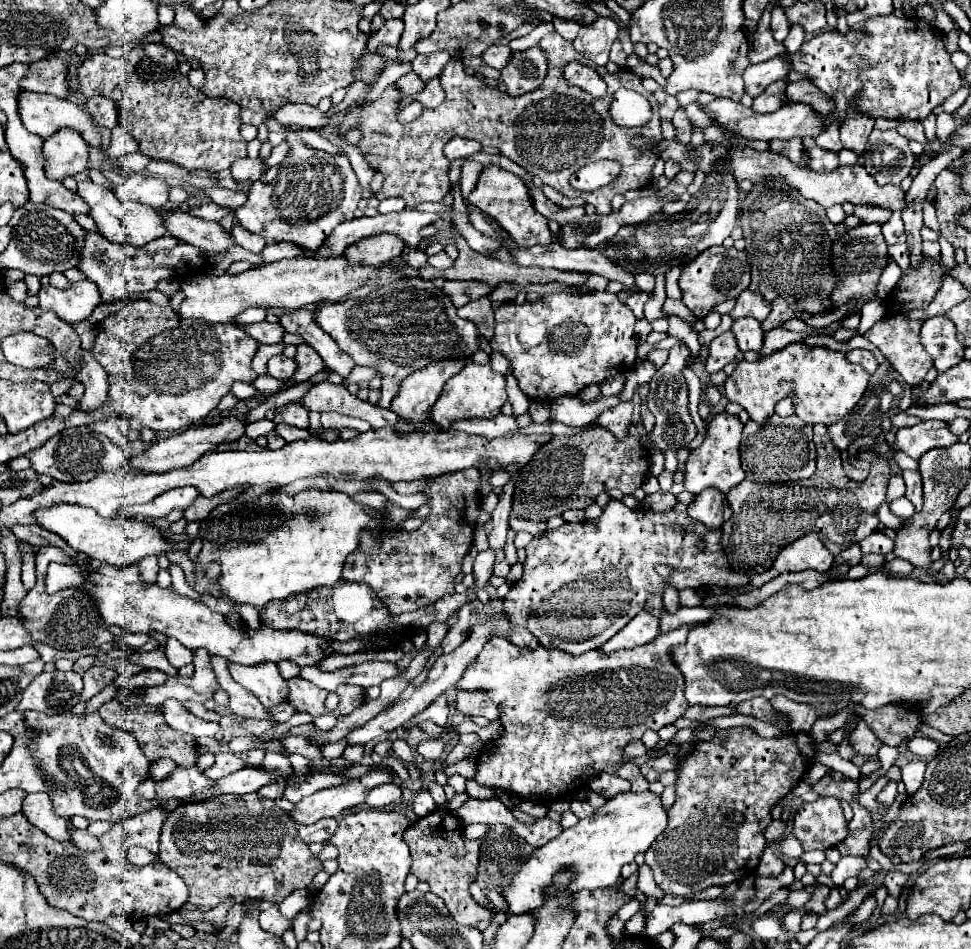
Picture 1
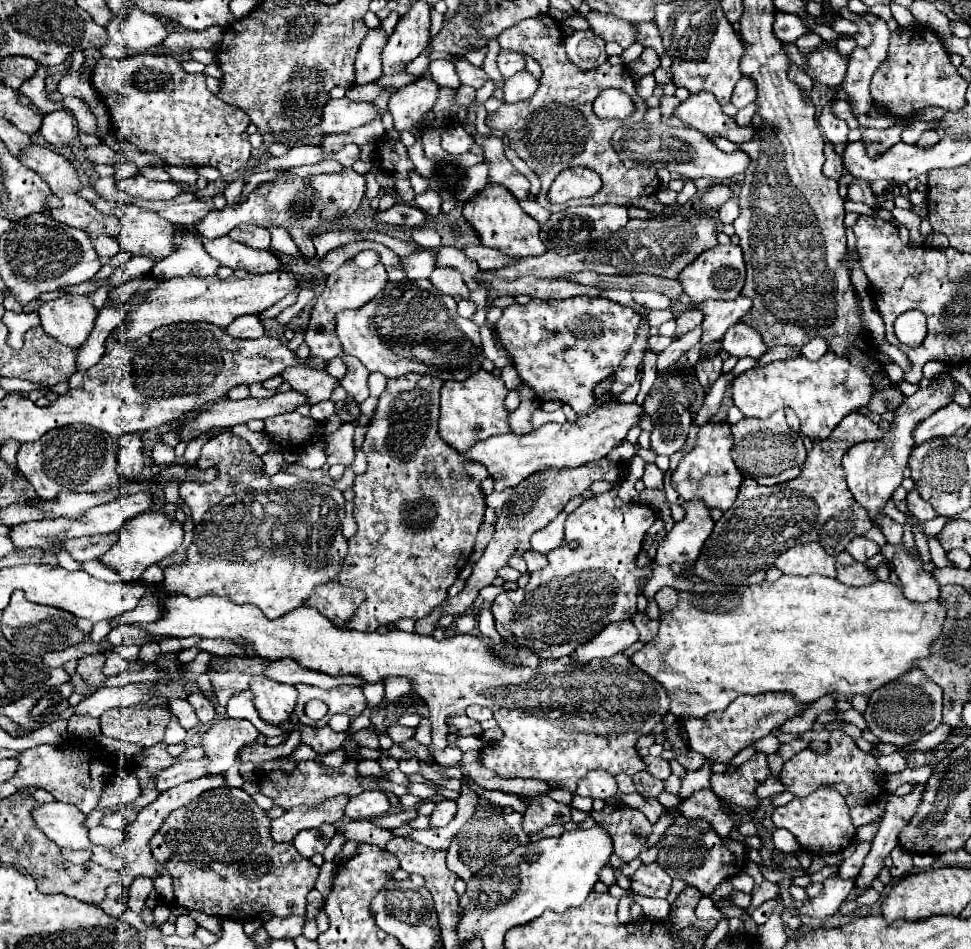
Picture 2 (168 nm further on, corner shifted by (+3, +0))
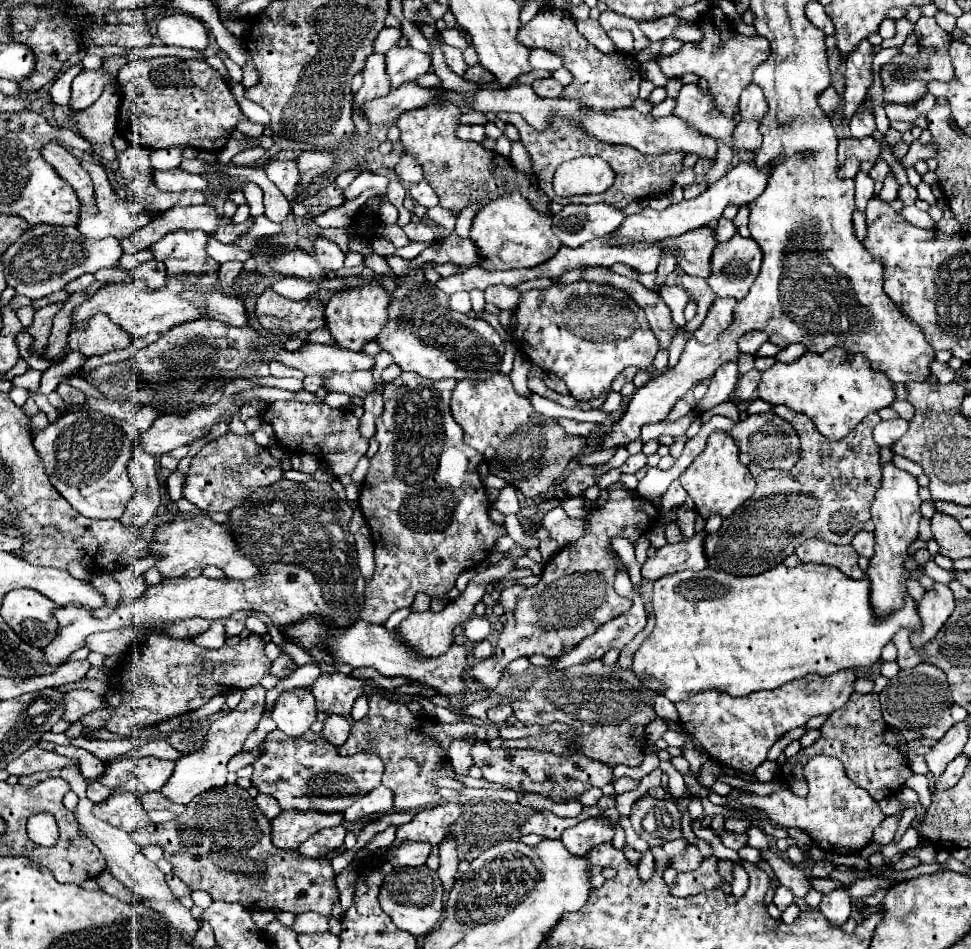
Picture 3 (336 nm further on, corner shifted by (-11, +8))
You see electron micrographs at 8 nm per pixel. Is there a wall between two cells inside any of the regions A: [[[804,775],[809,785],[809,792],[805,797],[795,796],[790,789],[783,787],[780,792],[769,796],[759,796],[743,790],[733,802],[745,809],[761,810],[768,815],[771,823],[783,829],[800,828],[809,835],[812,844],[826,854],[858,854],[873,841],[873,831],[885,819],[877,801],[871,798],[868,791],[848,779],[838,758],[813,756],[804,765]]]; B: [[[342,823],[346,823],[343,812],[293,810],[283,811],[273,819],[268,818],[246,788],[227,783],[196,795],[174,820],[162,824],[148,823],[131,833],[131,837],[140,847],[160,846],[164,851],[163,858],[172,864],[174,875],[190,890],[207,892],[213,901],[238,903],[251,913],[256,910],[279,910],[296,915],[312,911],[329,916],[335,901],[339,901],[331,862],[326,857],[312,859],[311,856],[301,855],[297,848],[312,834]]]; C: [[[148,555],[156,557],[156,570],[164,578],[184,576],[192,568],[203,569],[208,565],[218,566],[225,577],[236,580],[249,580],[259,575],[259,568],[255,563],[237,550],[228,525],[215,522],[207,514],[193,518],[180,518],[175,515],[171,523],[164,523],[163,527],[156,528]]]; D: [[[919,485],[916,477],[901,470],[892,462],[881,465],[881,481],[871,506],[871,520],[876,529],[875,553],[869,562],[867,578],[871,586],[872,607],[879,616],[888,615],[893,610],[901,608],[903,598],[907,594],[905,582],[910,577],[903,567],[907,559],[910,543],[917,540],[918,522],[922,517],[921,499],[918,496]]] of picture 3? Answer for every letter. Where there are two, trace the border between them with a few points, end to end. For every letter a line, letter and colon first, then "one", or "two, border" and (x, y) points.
A: one
B: two, border (271, 819), (271, 841), (277, 847), (296, 850)
C: one
D: one

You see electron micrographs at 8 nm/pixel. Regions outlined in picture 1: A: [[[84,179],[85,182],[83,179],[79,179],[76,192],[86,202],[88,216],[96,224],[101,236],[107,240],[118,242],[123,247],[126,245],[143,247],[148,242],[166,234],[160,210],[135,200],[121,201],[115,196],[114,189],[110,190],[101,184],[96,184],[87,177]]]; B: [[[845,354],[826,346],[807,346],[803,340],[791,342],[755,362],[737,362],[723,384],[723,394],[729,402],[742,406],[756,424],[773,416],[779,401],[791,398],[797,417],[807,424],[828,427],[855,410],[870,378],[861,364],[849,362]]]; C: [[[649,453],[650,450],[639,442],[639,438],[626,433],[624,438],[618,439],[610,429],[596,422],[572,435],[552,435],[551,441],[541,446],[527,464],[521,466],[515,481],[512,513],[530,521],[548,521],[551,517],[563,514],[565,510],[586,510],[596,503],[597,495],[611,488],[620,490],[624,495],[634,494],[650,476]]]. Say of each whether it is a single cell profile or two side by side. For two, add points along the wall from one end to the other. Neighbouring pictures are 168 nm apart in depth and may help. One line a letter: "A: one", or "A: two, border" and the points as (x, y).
A: one
B: one
C: one

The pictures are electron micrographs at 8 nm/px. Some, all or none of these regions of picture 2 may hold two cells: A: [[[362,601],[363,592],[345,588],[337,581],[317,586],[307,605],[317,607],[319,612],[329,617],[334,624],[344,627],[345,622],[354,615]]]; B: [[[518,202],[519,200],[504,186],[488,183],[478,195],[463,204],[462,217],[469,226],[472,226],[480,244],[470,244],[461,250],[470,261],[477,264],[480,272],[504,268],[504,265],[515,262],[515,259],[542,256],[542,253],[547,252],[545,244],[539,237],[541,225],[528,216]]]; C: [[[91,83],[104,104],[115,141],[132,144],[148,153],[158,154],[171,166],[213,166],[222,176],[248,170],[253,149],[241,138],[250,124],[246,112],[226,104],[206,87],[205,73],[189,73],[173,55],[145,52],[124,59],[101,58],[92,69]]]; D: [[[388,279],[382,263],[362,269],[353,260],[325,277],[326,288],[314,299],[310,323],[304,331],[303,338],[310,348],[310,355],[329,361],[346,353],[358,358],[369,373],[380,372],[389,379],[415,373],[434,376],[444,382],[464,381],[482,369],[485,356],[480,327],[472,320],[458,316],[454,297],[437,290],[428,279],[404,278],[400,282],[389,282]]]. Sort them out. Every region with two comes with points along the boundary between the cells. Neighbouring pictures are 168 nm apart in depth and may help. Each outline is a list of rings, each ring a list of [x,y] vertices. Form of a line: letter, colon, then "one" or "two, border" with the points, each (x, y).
A: one
B: two, border (479, 245), (495, 248), (514, 259)
C: one
D: two, border (389, 283), (358, 309), (341, 311), (334, 319), (335, 333), (343, 352)

